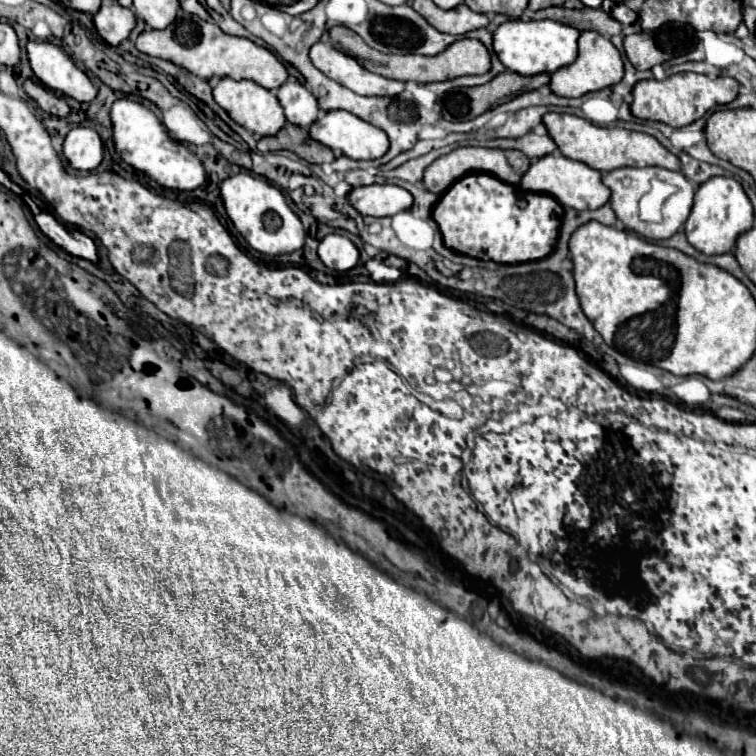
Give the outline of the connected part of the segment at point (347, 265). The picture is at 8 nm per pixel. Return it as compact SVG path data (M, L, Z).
M331 233L319 243L321 261L335 271L349 271L359 263L359 249L345 235Z

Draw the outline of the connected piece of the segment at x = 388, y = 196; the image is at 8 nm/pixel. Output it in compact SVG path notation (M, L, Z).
M369 185L355 187L349 193L349 203L361 213L371 217L391 217L413 207L413 195L397 185Z

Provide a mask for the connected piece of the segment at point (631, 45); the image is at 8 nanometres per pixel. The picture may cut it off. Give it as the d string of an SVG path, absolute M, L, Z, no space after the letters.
M637 33L637 35L627 35L625 41L625 53L629 57L629 61L633 63L635 69L639 71L645 71L645 69L651 69L653 65L657 63L665 63L671 59L669 53L663 53L653 37L649 33Z

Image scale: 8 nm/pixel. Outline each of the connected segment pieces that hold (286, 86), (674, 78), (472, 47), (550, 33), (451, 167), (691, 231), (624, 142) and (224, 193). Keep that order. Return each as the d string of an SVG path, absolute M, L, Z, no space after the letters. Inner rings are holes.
M289 79L277 91L277 99L285 109L285 117L289 123L299 127L309 127L315 123L319 115L317 97L299 81Z
M679 73L671 75L665 81L649 79L639 81L633 87L633 103L631 113L639 119L651 119L651 121L663 121L675 129L691 125L693 121L701 119L709 109L715 105L727 105L739 95L739 81L733 77L715 77L709 79L707 75L699 73Z
M331 27L329 29L331 43L337 47L337 51L343 51L351 57L355 57L367 71L373 71L377 75L383 75L387 79L397 81L417 81L417 83L433 83L433 81L449 81L461 75L481 75L491 69L491 55L487 47L479 39L459 39L451 47L447 47L441 55L425 57L425 55L387 55L381 51L373 51L357 33L353 33L347 27Z
M511 19L503 25L497 27L493 33L493 49L499 55L501 63L519 75L539 75L539 73L555 73L557 69L573 63L577 59L577 39L581 31L553 21L553 19L543 19L543 21L521 21L521 19Z
M459 147L451 151L449 155L443 155L441 159L433 161L425 171L425 187L429 191L437 191L439 195L445 193L457 179L465 177L471 171L483 171L491 173L497 179L517 185L521 181L521 175L509 165L505 151L493 153L493 149L483 147Z
M713 177L699 185L695 193L695 203L691 209L691 215L685 223L685 235L687 241L705 255L723 255L731 253L739 235L753 229L755 213L751 199L743 191L741 183L733 177Z
M547 113L543 117L543 123L565 157L583 161L601 173L621 169L621 167L649 167L649 165L665 167L671 171L681 169L681 159L675 157L669 149L665 149L655 137L647 133L627 131L621 127L599 127L583 117L559 115L559 113Z
M241 171L221 183L221 197L233 225L253 249L265 255L281 255L293 253L305 245L305 229L301 219L287 205L283 193L267 179Z

